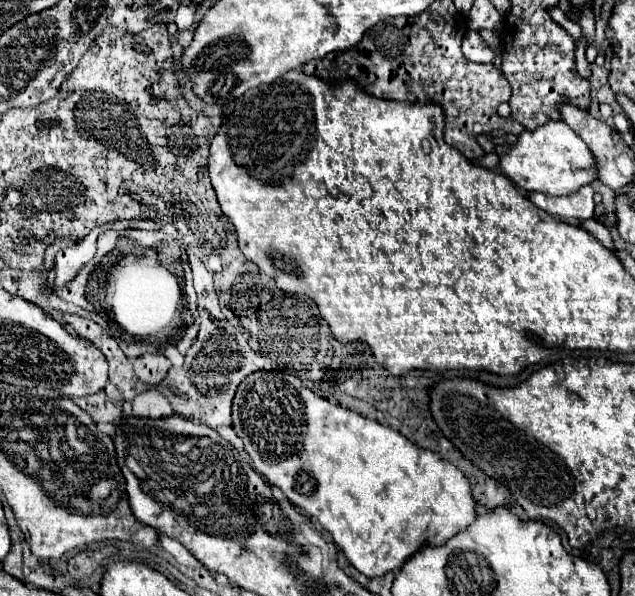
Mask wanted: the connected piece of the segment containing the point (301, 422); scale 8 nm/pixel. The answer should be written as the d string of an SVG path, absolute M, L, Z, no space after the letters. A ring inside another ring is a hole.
M253 372L253 374L249 374L237 386L237 392L235 392L235 398L233 398L233 430L243 440L245 452L251 456L255 470L261 472L273 486L277 486L295 506L301 506L309 516L313 516L323 530L331 532L333 540L339 544L339 548L349 558L349 562L361 574L365 574L369 578L383 576L387 572L397 572L403 566L403 562L411 554L415 554L425 542L441 544L441 542L449 540L453 534L465 530L465 526L469 526L473 522L473 518L477 516L475 514L475 500L471 496L471 486L469 486L467 478L461 474L461 470L457 470L451 462L443 460L437 452L415 446L411 440L407 440L401 432L393 430L391 426L379 424L377 420L365 418L357 412L351 412L351 410L347 410L339 404L331 404L329 400L313 394L297 376L285 376L285 374L279 374L279 372Z

